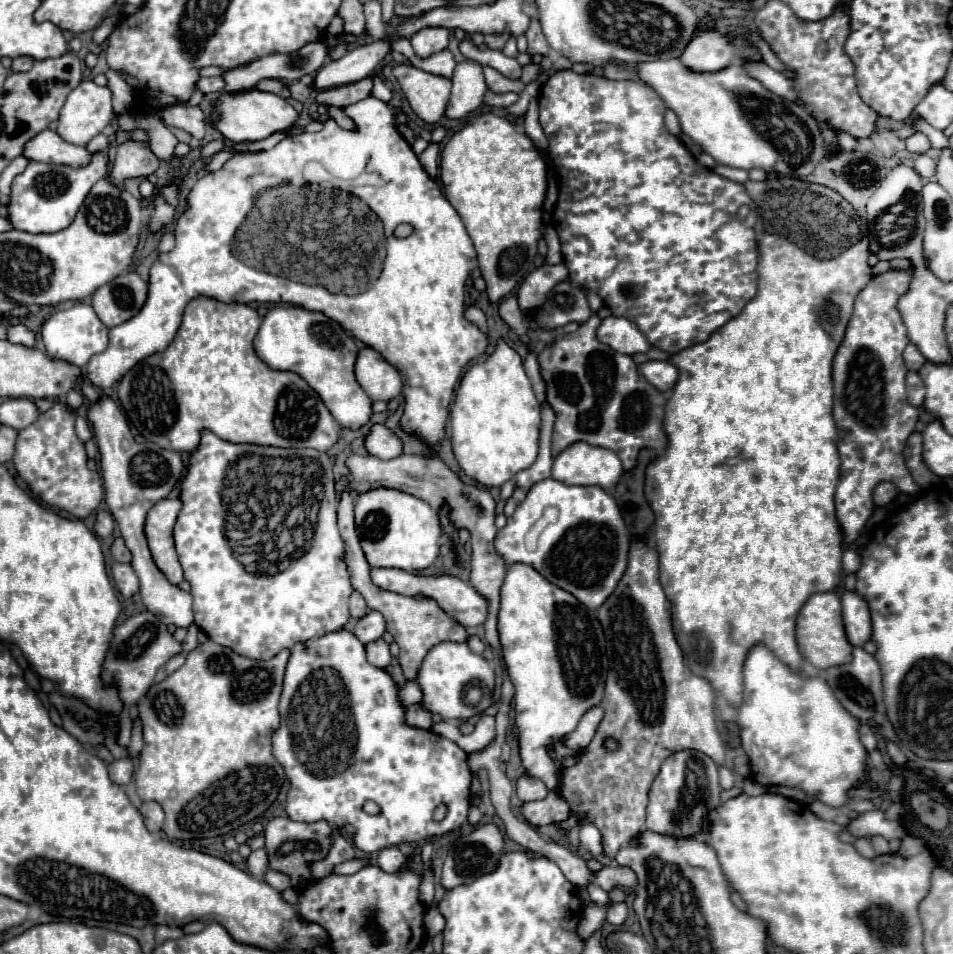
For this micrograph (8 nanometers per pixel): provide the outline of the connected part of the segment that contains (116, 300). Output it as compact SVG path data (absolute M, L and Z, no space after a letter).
M125 271L93 293L93 309L107 327L115 327L135 317L145 299L147 283L135 271Z

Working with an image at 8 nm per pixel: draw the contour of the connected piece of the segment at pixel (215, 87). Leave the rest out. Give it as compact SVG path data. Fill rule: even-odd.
M203 77L197 83L197 89L203 93L221 93L225 89L225 81L221 77Z

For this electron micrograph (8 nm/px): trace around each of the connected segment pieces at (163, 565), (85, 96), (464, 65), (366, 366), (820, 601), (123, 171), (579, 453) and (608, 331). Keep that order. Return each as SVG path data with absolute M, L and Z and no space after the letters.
M163 499L149 511L145 525L153 559L173 585L179 585L183 581L183 569L173 541L173 525L181 507L181 499Z
M83 79L79 83L79 87L75 87L61 113L59 113L59 125L57 125L57 133L63 141L73 143L73 145L87 145L95 135L99 135L103 131L105 125L109 125L113 121L113 107L111 107L111 91L107 87L99 87L97 83L93 83L91 79Z
M465 59L457 63L451 81L453 81L453 89L451 89L451 99L445 115L449 119L459 119L475 111L483 101L483 95L487 91L483 67L475 61Z
M365 347L359 351L355 375L363 391L373 401L391 401L401 395L403 381L399 371L393 365L389 365L381 357L381 353L377 353L371 347Z
M815 593L807 599L803 609L797 615L797 643L803 657L815 665L817 669L835 667L839 663L851 661L851 643L843 631L843 617L841 617L841 599L837 593Z
M125 141L123 145L117 147L107 179L111 179L111 183L115 183L117 187L123 187L125 179L147 177L155 173L159 165L161 161L151 153L151 149L135 141Z
M579 441L555 457L551 477L565 485L597 485L611 491L621 473L623 465L613 451Z
M607 317L597 329L597 339L619 353L645 353L649 351L645 335L639 327L625 317Z

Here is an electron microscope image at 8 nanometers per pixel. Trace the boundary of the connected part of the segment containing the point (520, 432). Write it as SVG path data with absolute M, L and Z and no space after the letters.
M499 341L493 353L481 361L475 361L463 375L457 389L453 409L451 409L451 449L461 469L479 481L485 487L501 487L505 481L513 479L519 471L527 469L537 457L541 427L541 409L531 389L531 381L525 375L521 355L509 347L505 341Z

